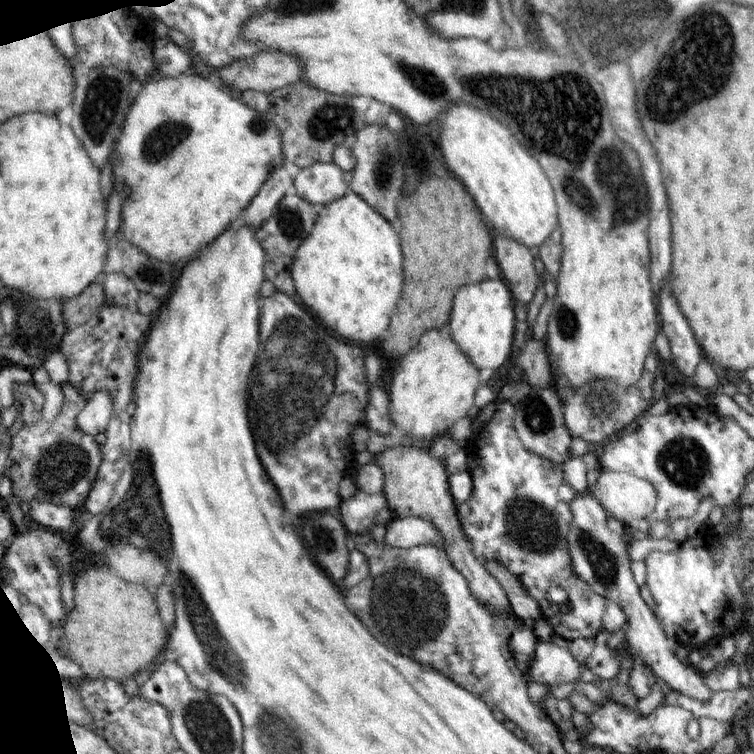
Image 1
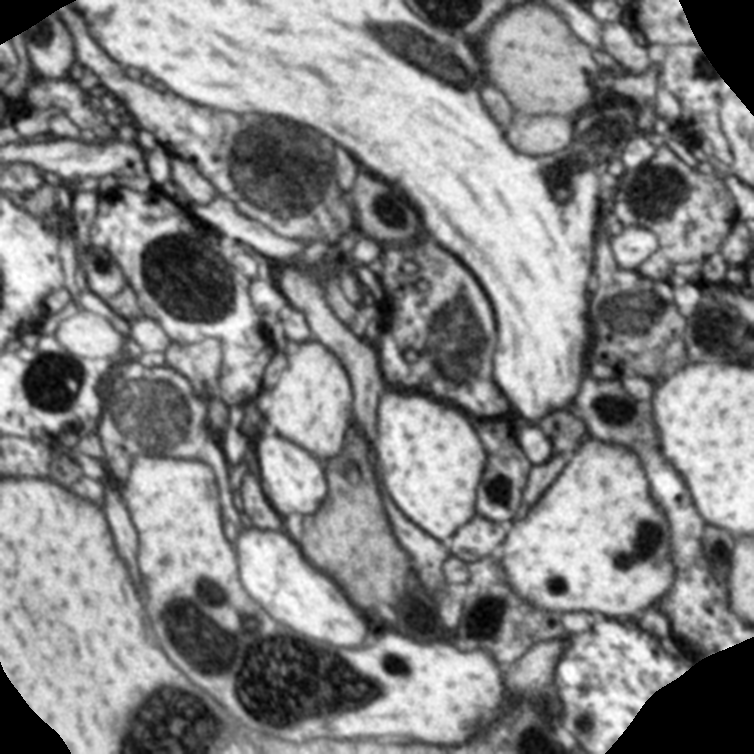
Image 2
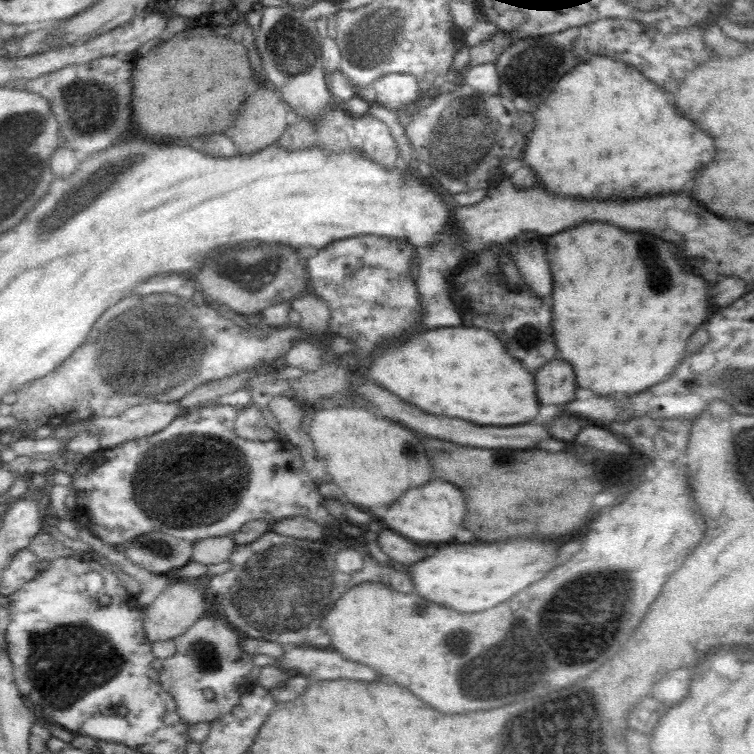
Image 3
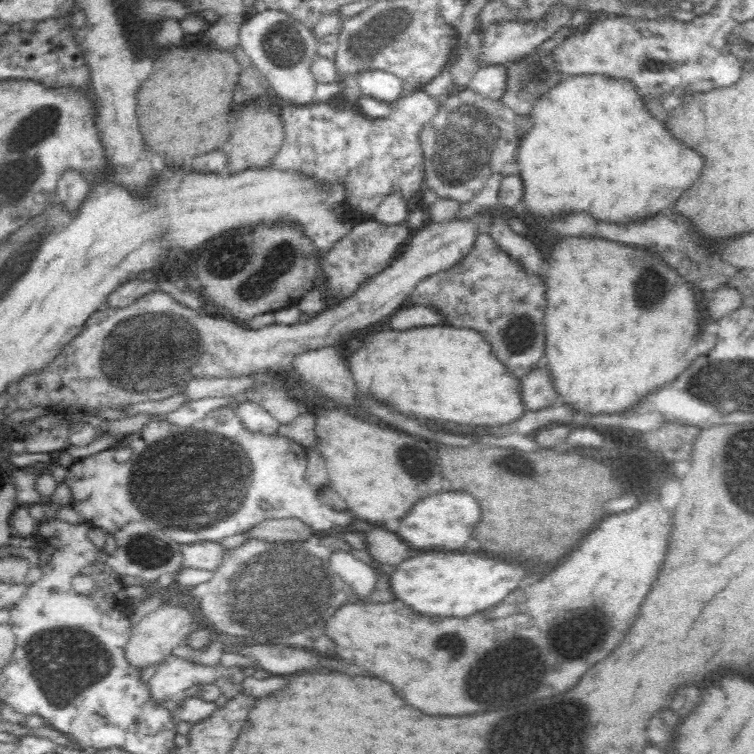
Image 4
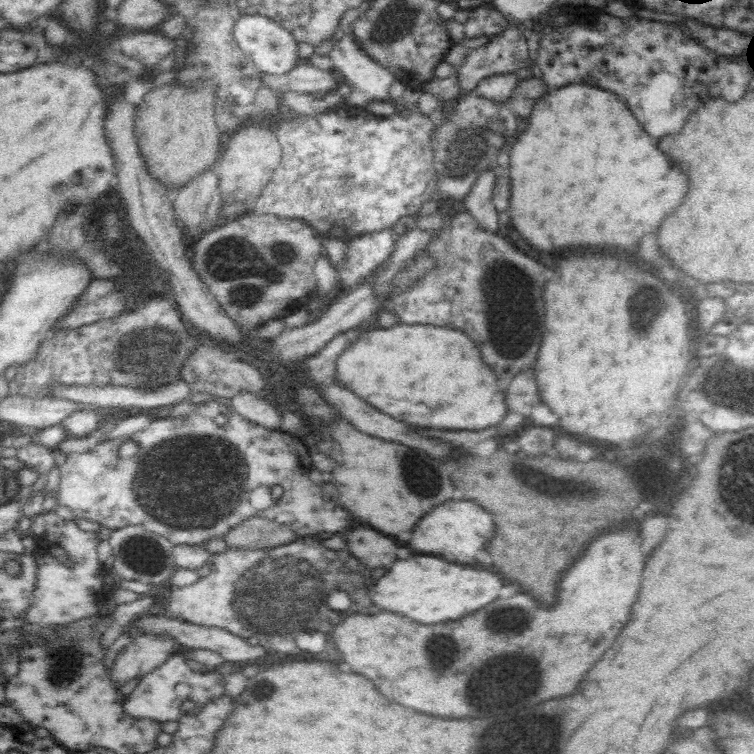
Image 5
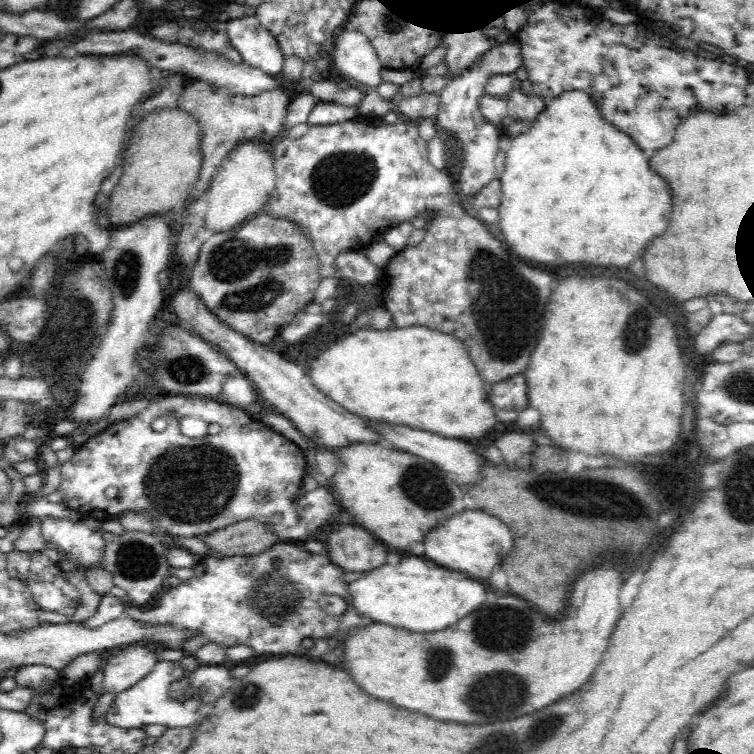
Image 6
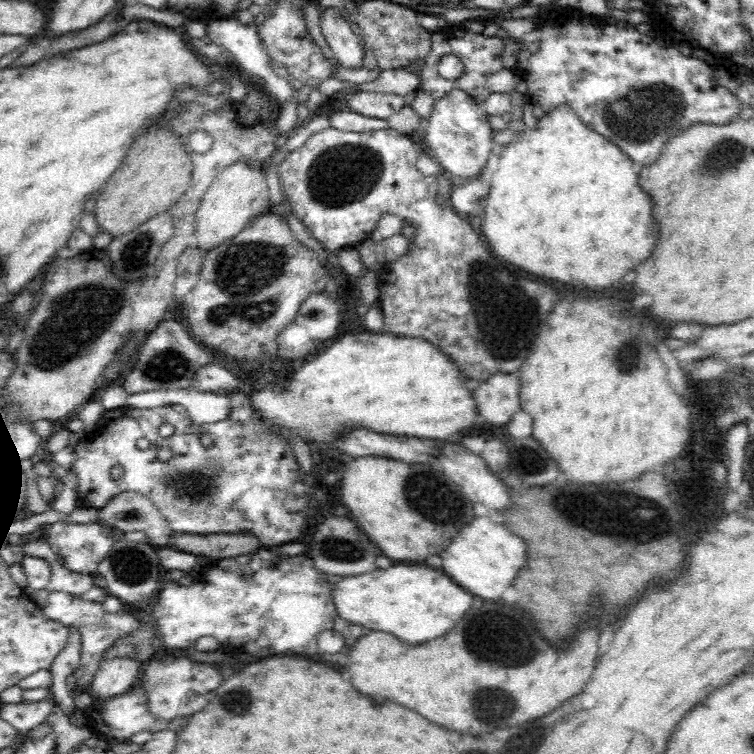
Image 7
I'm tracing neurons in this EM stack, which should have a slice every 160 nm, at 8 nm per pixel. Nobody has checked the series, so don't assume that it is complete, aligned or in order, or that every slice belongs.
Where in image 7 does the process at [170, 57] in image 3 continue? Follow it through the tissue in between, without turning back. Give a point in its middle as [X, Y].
[158, 171]

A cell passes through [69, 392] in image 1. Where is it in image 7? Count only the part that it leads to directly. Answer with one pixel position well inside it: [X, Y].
[393, 32]

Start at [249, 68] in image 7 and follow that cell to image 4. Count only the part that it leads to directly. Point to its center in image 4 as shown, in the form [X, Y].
[283, 50]

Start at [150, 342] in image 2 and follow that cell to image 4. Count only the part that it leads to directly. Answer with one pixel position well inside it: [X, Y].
[203, 555]

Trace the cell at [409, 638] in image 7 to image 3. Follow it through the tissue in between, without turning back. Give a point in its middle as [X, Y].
[468, 579]

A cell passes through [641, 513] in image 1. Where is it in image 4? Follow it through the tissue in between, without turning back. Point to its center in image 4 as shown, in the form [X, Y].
[150, 643]

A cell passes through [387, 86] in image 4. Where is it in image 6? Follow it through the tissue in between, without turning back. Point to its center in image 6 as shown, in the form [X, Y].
[352, 53]

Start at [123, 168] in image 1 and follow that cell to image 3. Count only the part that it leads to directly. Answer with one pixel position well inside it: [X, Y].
[624, 304]

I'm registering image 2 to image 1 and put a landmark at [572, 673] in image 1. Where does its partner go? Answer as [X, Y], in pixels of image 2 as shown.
[106, 149]

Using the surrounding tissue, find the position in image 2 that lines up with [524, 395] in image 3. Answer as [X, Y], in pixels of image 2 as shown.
[442, 510]

